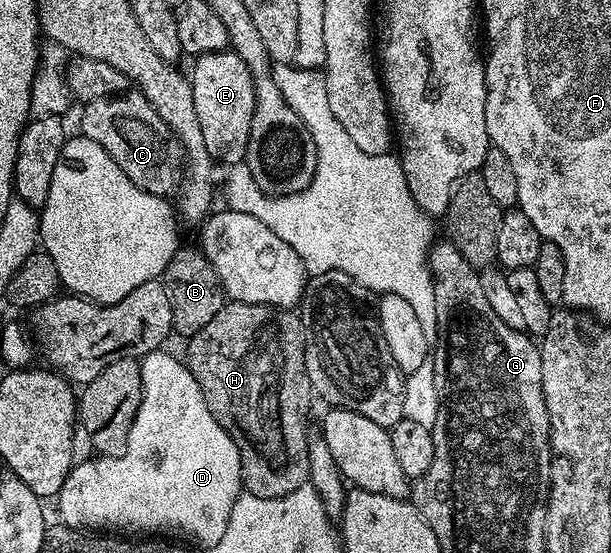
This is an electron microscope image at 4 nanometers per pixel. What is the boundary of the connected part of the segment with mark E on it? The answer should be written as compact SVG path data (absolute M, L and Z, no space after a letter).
M230 49L200 54L194 59L195 67L189 70L191 87L193 88L193 108L197 108L197 120L201 124L201 136L205 136L205 148L209 156L216 162L239 164L246 159L249 132L253 128L253 112L255 111L255 78L251 69Z

